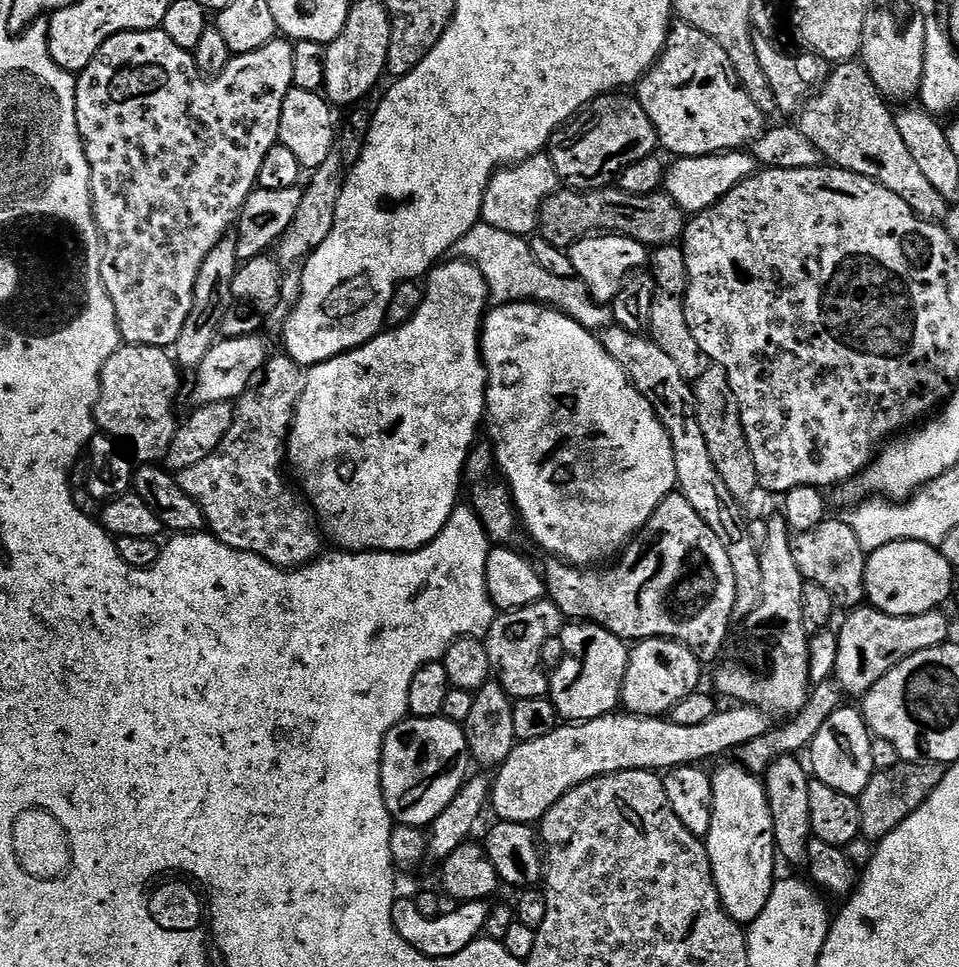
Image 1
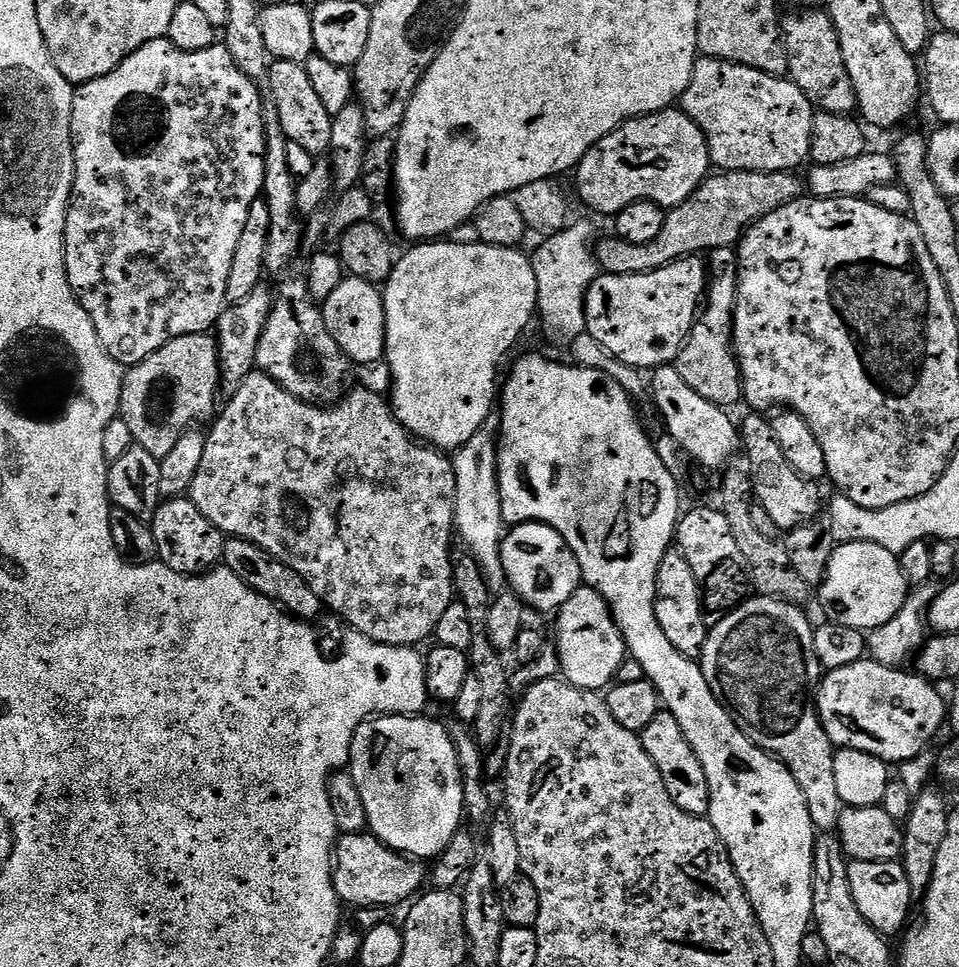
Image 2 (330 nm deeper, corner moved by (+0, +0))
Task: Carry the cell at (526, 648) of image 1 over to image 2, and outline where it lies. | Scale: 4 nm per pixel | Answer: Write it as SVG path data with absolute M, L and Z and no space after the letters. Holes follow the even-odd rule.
M578 586L574 590L574 594L570 594L570 598L566 598L566 602L555 613L554 619L556 619L554 647L560 663L559 675L564 683L587 692L600 692L607 689L613 683L618 670L624 665L626 659L624 639L614 622L607 600L602 599L590 587Z

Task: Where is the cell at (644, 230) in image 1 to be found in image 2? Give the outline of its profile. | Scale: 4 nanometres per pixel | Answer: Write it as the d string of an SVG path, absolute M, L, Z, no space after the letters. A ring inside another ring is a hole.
M717 171L676 208L667 209L658 238L642 246L615 238L601 239L595 245L596 262L607 275L629 276L635 272L653 272L685 256L707 254L713 248L732 248L751 224L756 224L774 210L802 196L802 180L792 172L725 172Z

